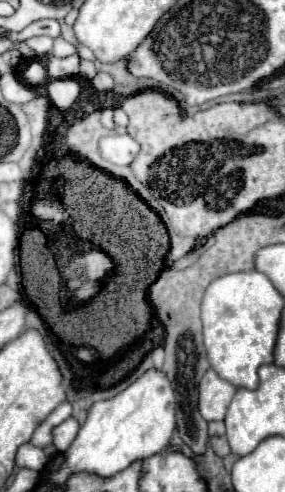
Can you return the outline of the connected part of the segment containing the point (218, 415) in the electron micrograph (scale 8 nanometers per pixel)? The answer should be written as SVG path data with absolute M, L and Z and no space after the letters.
M208 369L198 385L198 409L206 421L222 421L236 393L236 387L224 381L214 369Z

